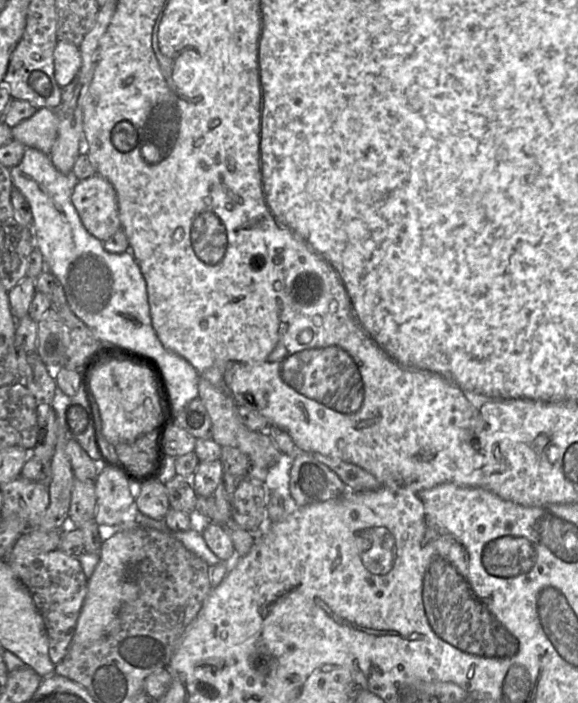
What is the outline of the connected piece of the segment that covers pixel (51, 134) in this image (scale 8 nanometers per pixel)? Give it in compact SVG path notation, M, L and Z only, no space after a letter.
M40 108L29 119L12 128L12 137L26 148L35 148L50 155L57 139L58 127L56 110Z

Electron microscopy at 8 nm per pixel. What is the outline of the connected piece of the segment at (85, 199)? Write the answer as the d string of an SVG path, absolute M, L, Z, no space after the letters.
M101 175L78 181L72 203L86 230L102 242L122 228L116 191Z

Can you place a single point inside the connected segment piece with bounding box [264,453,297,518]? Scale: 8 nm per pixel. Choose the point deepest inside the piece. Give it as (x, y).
(277, 480)

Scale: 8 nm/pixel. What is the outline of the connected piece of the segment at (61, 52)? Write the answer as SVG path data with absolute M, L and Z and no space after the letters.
M58 41L54 50L54 76L58 85L63 88L77 79L81 66L79 47Z

